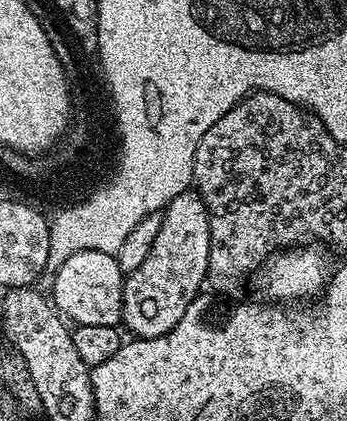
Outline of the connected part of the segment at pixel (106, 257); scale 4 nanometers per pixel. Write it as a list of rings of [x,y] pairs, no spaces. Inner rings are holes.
[[[80,250],[60,263],[55,271],[52,303],[67,320],[77,326],[118,327],[121,324],[124,272],[119,269],[114,255],[99,250]]]

